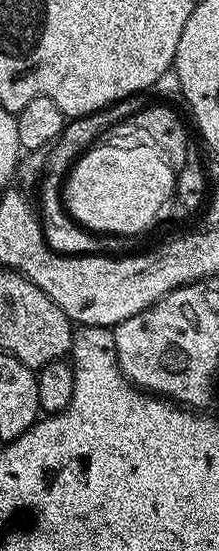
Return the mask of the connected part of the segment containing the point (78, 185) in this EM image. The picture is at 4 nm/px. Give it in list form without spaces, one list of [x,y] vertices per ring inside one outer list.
[[[98,144],[82,154],[69,170],[63,183],[63,201],[70,216],[86,230],[110,236],[130,236],[145,230],[157,218],[157,213],[166,209],[173,197],[174,167],[168,166],[151,148],[111,148]]]

